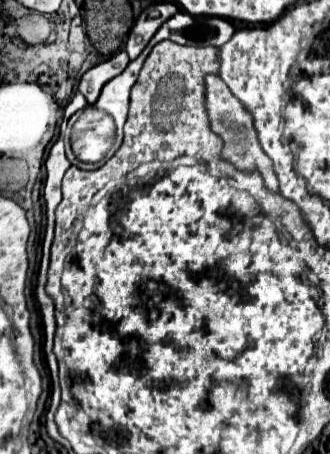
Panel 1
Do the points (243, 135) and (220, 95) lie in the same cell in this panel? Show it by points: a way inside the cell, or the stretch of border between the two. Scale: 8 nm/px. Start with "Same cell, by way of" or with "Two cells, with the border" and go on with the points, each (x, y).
Same cell, by way of (225, 118)

